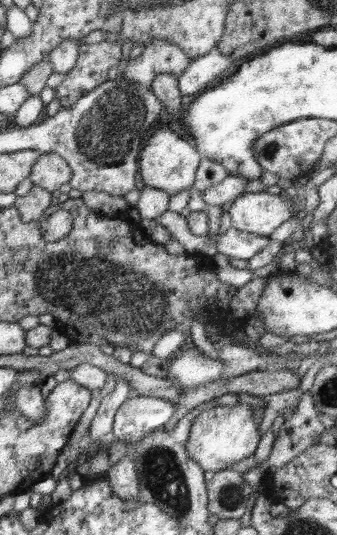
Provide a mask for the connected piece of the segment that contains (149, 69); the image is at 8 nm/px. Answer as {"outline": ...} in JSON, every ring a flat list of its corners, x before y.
{"outline":[[160,39,144,46,142,55,128,61,120,76,140,86,151,87,160,74,180,77,192,61,193,58,182,47]]}

